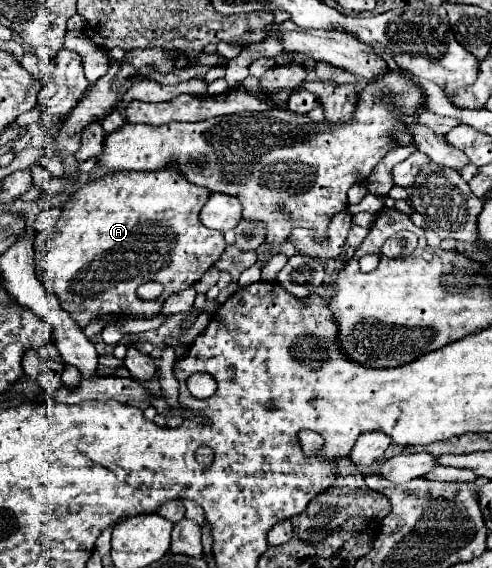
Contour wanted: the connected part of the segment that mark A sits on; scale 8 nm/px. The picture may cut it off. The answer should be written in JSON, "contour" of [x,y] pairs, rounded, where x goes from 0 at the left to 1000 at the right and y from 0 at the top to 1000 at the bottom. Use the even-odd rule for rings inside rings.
{"contour":[[[356,294],[319,301],[238,301],[193,315],[144,340],[112,400],[71,414],[79,484],[100,516],[116,516],[124,540],[144,551],[161,576],[173,576],[185,562],[201,562],[217,551],[303,562],[323,551],[343,519],[392,505],[461,435],[453,410],[421,403],[404,389],[404,371],[425,343],[425,333],[376,319]],[[299,495],[331,502],[331,516],[311,530],[287,530],[274,516],[278,505]]]}

